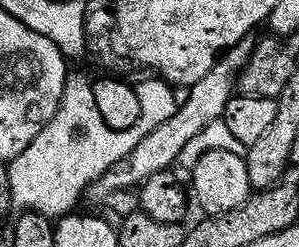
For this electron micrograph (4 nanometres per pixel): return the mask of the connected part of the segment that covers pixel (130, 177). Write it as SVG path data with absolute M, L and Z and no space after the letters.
M249 35L238 42L236 46L229 48L223 57L215 63L211 72L203 80L189 88L188 99L183 100L176 114L160 125L159 129L154 129L148 137L144 137L144 140L140 141L132 154L112 166L107 173L91 184L88 190L88 199L90 197L94 203L104 201L109 195L134 186L137 188L145 183L148 177L173 168L179 162L186 144L225 116L227 103L235 94L238 77L246 67L247 61L251 59L251 53L254 52L256 43L257 38Z

